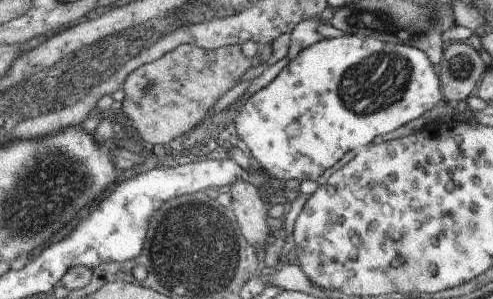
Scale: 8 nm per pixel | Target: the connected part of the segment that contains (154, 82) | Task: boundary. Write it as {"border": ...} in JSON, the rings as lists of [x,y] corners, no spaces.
{"border":[[[184,44],[151,63],[127,73],[120,109],[151,149],[167,145],[189,133],[241,77],[255,67],[256,58],[245,57],[240,45],[207,50]]]}

